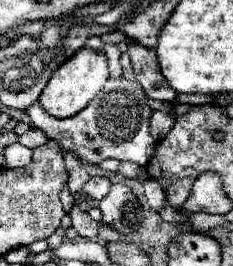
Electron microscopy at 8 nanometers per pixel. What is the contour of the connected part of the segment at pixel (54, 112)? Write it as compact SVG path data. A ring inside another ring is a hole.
M82 47L66 63L62 63L62 67L58 67L58 71L54 71L54 75L50 77L50 81L44 87L38 101L46 109L46 113L52 117L60 117L60 119L72 117L72 115L80 113L102 91L106 81L108 81L106 53L94 51L90 47Z

